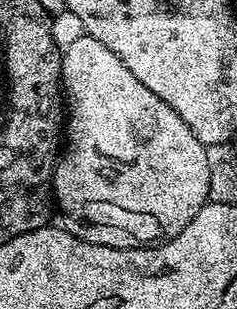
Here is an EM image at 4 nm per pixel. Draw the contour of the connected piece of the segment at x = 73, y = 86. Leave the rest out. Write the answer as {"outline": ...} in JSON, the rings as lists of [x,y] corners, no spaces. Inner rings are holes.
{"outline":[[[78,34],[78,37],[67,48],[65,45],[62,52],[62,91],[64,93],[64,147],[61,149],[57,164],[54,165],[52,181],[52,200],[56,205],[57,215],[58,212],[62,215],[61,227],[84,242],[103,244],[113,248],[153,246],[180,234],[180,230],[184,230],[184,226],[188,226],[188,222],[192,222],[192,218],[196,218],[198,211],[208,203],[207,145],[202,144],[196,138],[196,134],[192,134],[190,127],[182,121],[180,114],[176,114],[172,106],[168,106],[168,102],[156,98],[156,94],[152,94],[152,90],[148,90],[148,86],[144,86],[144,82],[140,82],[140,78],[136,78],[136,74],[132,74],[132,70],[128,70],[124,62],[120,62],[120,58],[116,58],[116,54],[112,54],[108,46],[104,46],[104,42],[96,42],[96,38],[91,36]]]}

